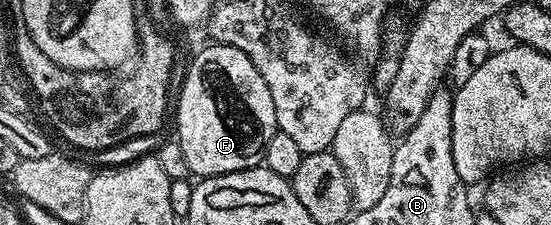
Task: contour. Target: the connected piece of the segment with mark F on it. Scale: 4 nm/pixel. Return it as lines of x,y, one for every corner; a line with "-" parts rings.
209,44
193,58
189,71
185,74
185,83
181,86
181,99
177,102
177,134
175,140
183,148
183,157
187,160
190,175
198,179
214,178
220,174
230,174
240,170
250,170
252,166
262,165
267,140
277,131
275,104
271,101
271,92
259,76
259,68
239,52
220,44

